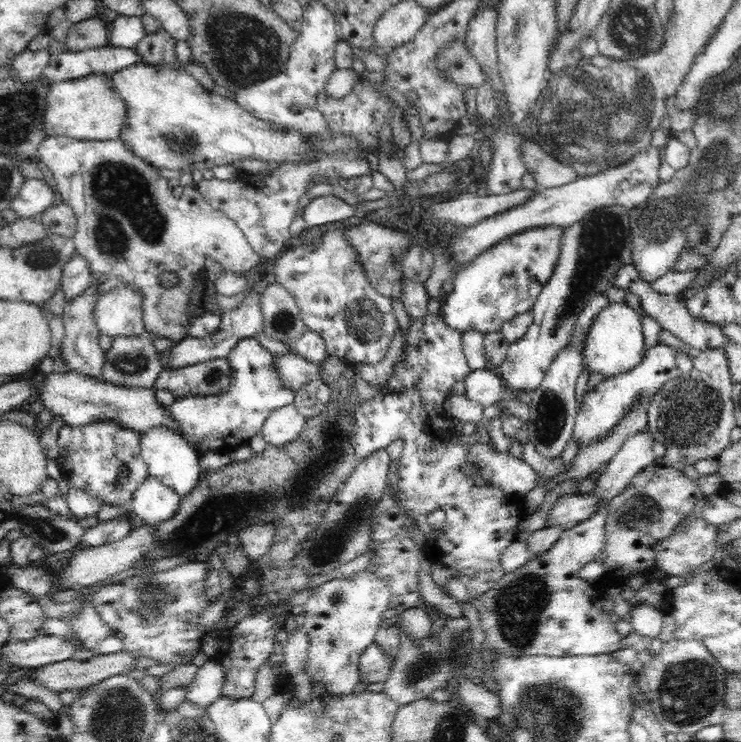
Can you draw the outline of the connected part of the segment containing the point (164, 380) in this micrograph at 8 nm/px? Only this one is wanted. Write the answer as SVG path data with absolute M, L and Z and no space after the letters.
M226 358L193 364L176 370L163 369L156 377L156 389L168 389L175 399L185 396L205 397L230 388L232 375Z

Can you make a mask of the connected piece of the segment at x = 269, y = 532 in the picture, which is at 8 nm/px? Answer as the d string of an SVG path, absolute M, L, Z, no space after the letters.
M254 522L244 526L238 535L245 554L251 560L258 560L274 545L274 534L272 522Z

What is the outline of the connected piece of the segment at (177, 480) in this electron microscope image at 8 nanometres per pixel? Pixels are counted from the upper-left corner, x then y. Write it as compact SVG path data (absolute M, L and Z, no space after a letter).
M165 426L148 428L146 432L140 434L140 438L141 455L146 463L149 476L153 476L166 486L173 488L178 496L186 496L197 485L203 471L198 461L201 457L199 452L182 437L182 434Z

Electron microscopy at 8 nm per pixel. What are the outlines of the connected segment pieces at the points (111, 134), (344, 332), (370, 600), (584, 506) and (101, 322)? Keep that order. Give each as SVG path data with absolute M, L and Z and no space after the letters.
M90 73L78 80L63 80L49 86L44 110L45 138L66 136L79 142L116 140L126 123L128 107L122 97L112 89L110 75Z
M336 228L332 232L322 234L317 240L300 242L298 246L287 248L272 260L272 267L276 282L284 285L294 297L304 319L306 331L314 331L320 333L320 337L324 337L328 355L346 362L355 362L357 365L376 364L384 358L399 326L394 315L392 299L378 292L370 284L362 264L359 264L354 245L346 239L346 232L346 228Z
M366 568L363 572L355 574L352 578L334 578L330 581L324 582L315 588L315 592L308 597L306 603L304 604L304 620L303 630L309 639L309 652L308 652L308 662L307 662L307 676L311 679L311 683L322 683L326 687L328 694L333 695L346 695L352 694L356 685L361 681L359 661L362 654L366 651L366 648L375 642L375 637L377 634L377 629L380 628L380 623L382 622L382 615L390 605L390 600L392 599L392 591L390 591L390 585L386 581L376 577L374 571Z
M596 491L559 496L550 509L546 527L558 525L564 531L572 528L580 521L590 518L600 508L598 504L600 504L600 499Z
M118 283L99 299L94 306L94 319L98 325L99 334L104 334L113 340L116 337L137 337L145 329L142 314L142 293L140 289L134 289L133 283L128 285Z

